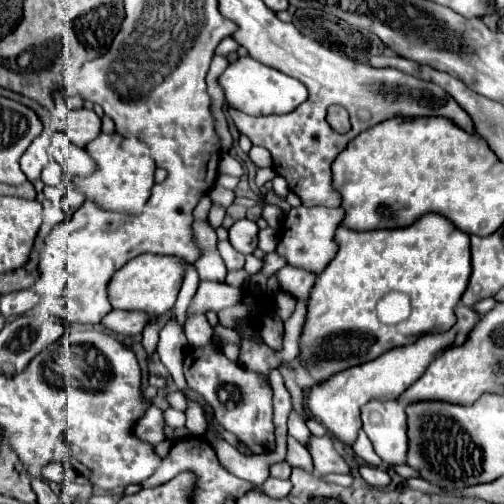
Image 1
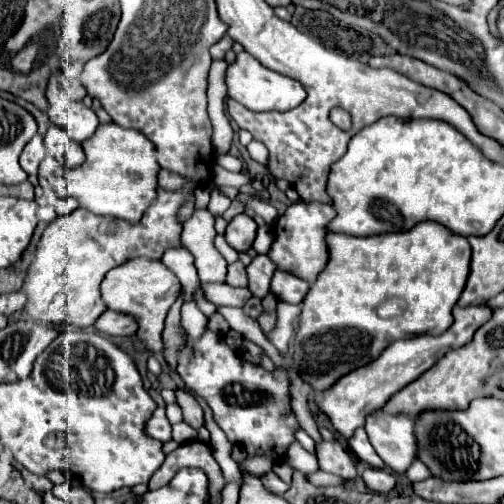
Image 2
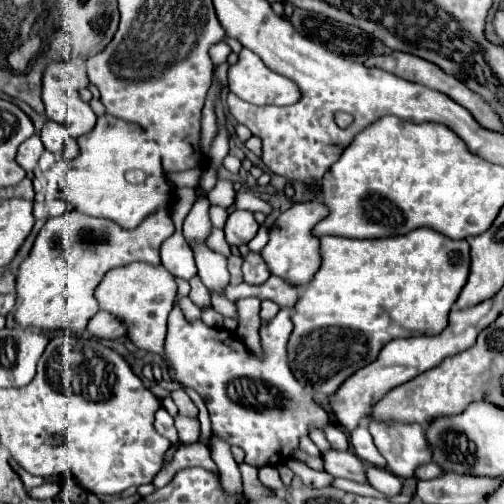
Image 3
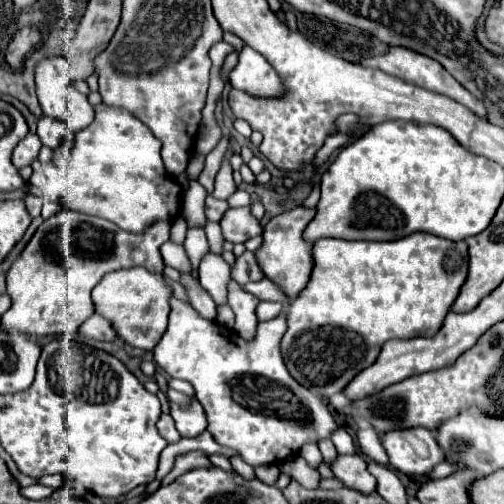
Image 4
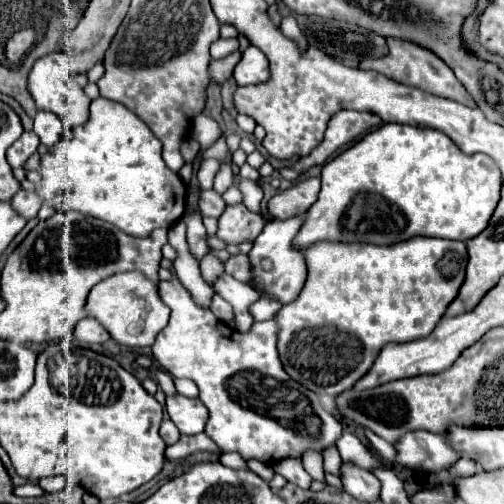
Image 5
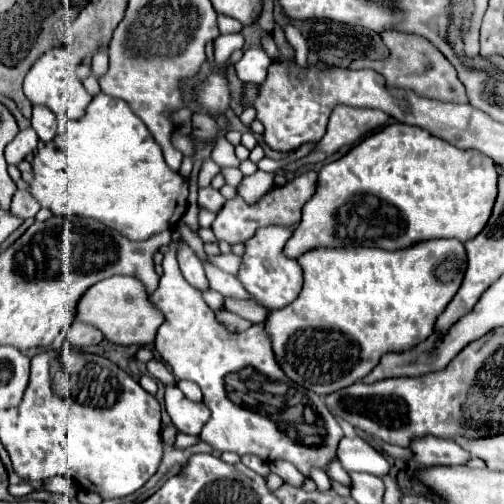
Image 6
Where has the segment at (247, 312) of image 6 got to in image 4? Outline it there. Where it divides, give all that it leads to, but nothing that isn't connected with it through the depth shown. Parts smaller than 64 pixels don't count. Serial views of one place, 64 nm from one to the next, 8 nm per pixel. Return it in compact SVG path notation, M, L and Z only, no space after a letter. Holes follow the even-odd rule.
M260 302L256 308L256 316L258 320L270 320L276 318L282 312L282 304L280 302Z

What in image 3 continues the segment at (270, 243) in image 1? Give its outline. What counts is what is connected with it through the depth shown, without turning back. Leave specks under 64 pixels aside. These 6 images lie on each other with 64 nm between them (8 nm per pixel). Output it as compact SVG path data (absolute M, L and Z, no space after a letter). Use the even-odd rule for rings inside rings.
M260 226L258 234L248 242L248 248L250 248L252 252L260 252L266 242L268 242L268 228L266 228L266 226Z

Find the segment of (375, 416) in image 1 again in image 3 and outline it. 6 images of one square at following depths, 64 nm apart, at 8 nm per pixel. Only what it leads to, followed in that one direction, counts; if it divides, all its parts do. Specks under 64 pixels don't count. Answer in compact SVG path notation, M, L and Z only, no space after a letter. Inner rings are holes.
M370 422L376 448L384 454L388 468L400 478L412 478L422 464L434 462L432 448L420 424L376 424Z

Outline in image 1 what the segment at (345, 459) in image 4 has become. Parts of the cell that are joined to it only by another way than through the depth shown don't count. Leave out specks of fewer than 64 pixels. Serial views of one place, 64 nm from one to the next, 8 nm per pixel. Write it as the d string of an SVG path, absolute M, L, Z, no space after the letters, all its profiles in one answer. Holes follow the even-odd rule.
M312 436L308 450L314 460L314 468L318 474L350 474L350 464L342 458L342 454L334 448L334 442L330 436Z

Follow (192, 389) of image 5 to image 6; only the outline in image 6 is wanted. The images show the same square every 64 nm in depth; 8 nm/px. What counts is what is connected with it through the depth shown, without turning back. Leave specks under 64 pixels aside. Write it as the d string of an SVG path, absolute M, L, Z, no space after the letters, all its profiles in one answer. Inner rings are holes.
M180 380L176 386L184 392L184 396L186 396L188 400L192 400L192 402L202 402L202 392L200 392L200 388L198 388L196 384L186 382L186 380Z

